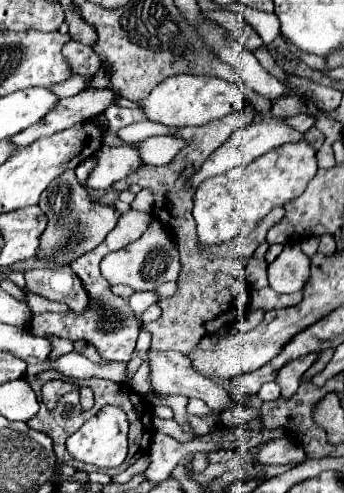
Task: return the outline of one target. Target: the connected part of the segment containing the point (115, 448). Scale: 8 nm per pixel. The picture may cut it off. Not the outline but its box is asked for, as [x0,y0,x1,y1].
[67,404,128,468]

